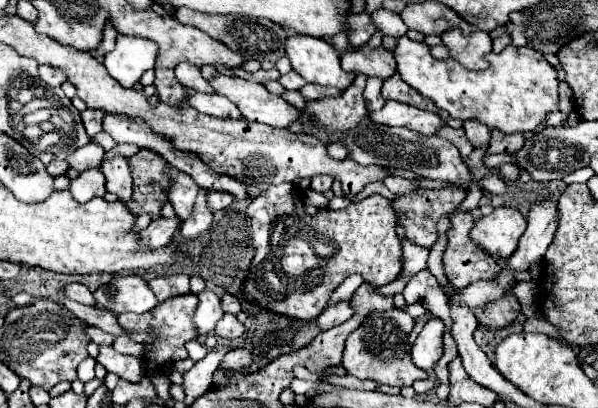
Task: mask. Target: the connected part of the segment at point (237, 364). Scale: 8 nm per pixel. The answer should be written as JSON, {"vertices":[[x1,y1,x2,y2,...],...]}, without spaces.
{"vertices":[[234,349,234,351,228,351,224,355,224,361,222,361,222,369,226,371,240,371,240,369,248,369,252,365,252,353,248,349]]}

